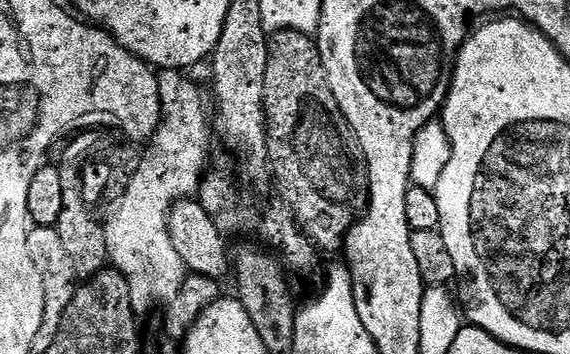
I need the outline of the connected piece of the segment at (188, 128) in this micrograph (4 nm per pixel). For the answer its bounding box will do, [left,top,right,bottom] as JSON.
[105,69,211,301]

